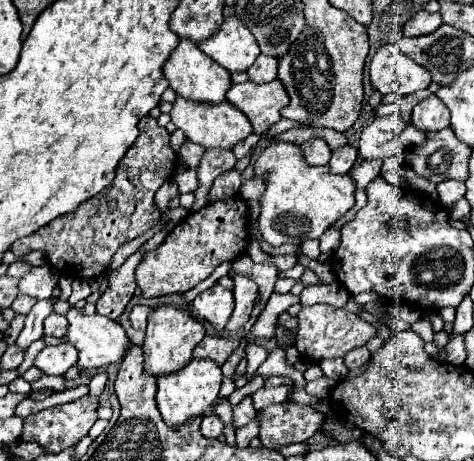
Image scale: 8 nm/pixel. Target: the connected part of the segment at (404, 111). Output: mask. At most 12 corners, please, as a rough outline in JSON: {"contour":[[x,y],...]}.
{"contour":[[428,89],[404,95],[400,99],[398,115],[410,125],[414,105],[430,95]]}

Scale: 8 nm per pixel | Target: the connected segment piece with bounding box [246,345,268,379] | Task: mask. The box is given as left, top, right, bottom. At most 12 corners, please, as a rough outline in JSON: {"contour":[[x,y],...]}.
{"contour":[[250,345],[248,349],[248,373],[252,379],[268,352],[261,346]]}

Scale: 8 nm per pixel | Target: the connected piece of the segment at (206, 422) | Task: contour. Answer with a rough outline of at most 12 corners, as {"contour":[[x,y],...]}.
{"contour":[[216,415],[202,419],[200,433],[216,439],[222,423]]}

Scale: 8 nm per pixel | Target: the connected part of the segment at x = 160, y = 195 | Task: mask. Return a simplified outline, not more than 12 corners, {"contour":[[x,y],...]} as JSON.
{"contour":[[172,179],[158,189],[156,203],[162,213],[168,209],[168,201],[178,195],[176,181]]}

